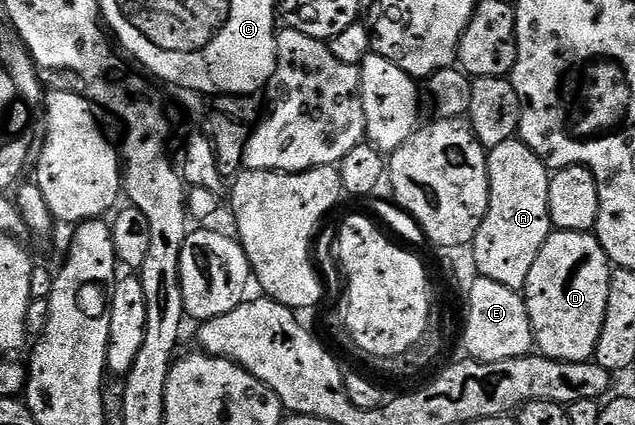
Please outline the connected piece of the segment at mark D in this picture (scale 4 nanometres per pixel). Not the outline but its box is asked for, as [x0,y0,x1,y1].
[523,232,614,362]

